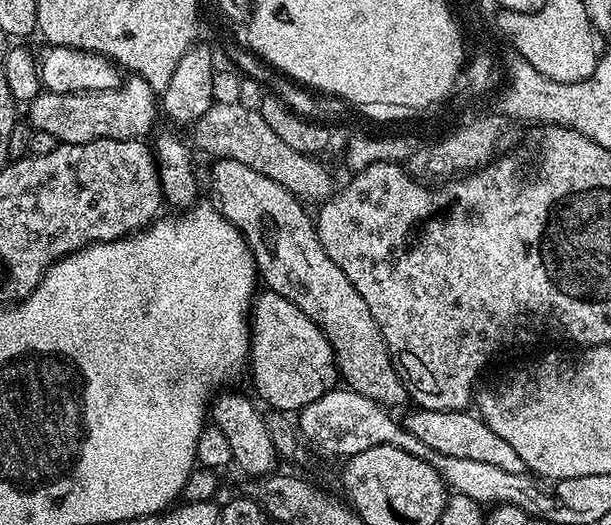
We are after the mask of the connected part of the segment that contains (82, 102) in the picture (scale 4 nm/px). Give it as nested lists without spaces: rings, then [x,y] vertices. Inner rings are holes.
[[[129,75],[122,80],[121,85],[113,90],[93,91],[91,93],[50,93],[42,91],[33,101],[28,102],[28,124],[34,130],[54,137],[54,142],[62,145],[78,145],[91,143],[95,139],[123,139],[124,141],[140,141],[148,138],[148,133],[157,125],[159,118],[159,97],[149,84],[136,75]]]

